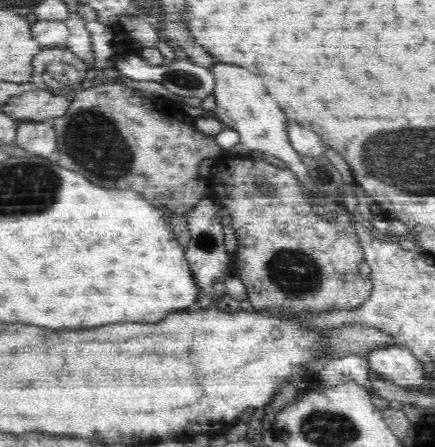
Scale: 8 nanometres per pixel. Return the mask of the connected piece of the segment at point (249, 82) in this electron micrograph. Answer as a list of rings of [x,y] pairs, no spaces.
[[[215,64],[213,68],[215,74],[215,100],[216,108],[209,112],[209,116],[218,119],[224,127],[232,128],[239,134],[239,149],[247,153],[258,150],[272,160],[279,158],[296,178],[312,193],[319,194],[319,190],[313,186],[311,176],[309,176],[305,163],[301,160],[302,156],[289,144],[287,136],[287,118],[281,112],[281,108],[275,104],[275,100],[267,94],[263,80],[259,76],[253,76],[249,70],[229,66],[229,64]]]

